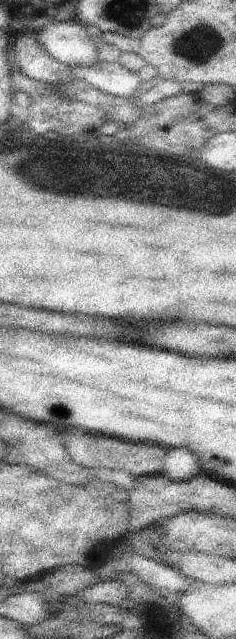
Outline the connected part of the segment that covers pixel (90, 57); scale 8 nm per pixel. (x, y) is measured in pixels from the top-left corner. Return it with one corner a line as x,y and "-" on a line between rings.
77,20
49,22
35,38
53,60
69,68
91,68
99,62
99,46
91,42
91,36
85,34
85,28

